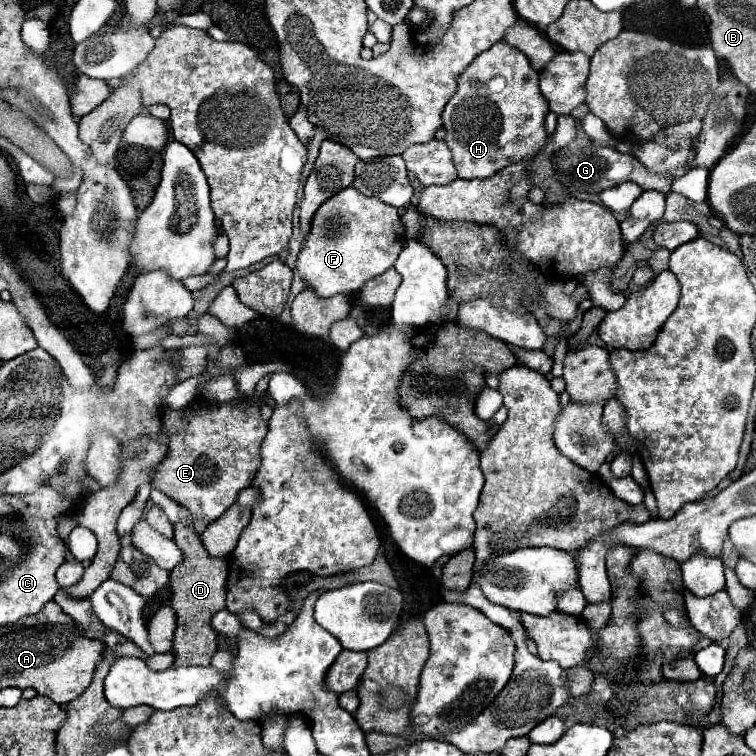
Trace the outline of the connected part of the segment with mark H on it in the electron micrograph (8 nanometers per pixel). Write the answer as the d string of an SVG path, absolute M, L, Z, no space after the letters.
M496 42L492 48L472 60L460 74L458 90L444 108L442 120L446 144L454 154L458 178L490 178L506 166L536 156L548 142L544 118L548 102L538 88L538 72L532 70L528 58L508 46Z

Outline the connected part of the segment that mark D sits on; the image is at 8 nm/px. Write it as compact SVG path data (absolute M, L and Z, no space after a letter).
M184 524L174 526L174 542L182 550L182 562L170 572L172 608L178 616L178 628L174 634L174 666L206 666L218 648L216 632L210 626L214 612L224 608L228 560L214 558L200 542L200 534Z

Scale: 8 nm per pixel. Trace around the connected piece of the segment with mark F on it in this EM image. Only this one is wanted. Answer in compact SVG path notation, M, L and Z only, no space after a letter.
M348 186L316 210L304 248L298 254L296 270L306 286L320 298L330 298L334 294L352 296L370 278L376 278L394 266L404 240L406 236L398 208L384 204L374 196L364 196Z

